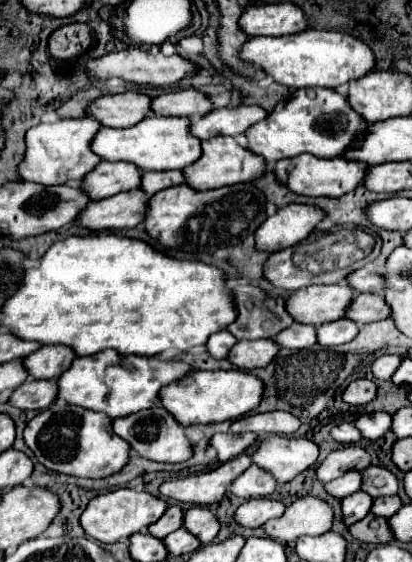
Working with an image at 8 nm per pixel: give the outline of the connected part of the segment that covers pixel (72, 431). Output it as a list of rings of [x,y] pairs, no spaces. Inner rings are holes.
[[[62,399],[40,411],[26,425],[24,441],[46,469],[72,477],[104,479],[126,467],[126,463],[130,461],[130,443],[126,443],[114,433],[110,417],[84,407],[70,405]]]

